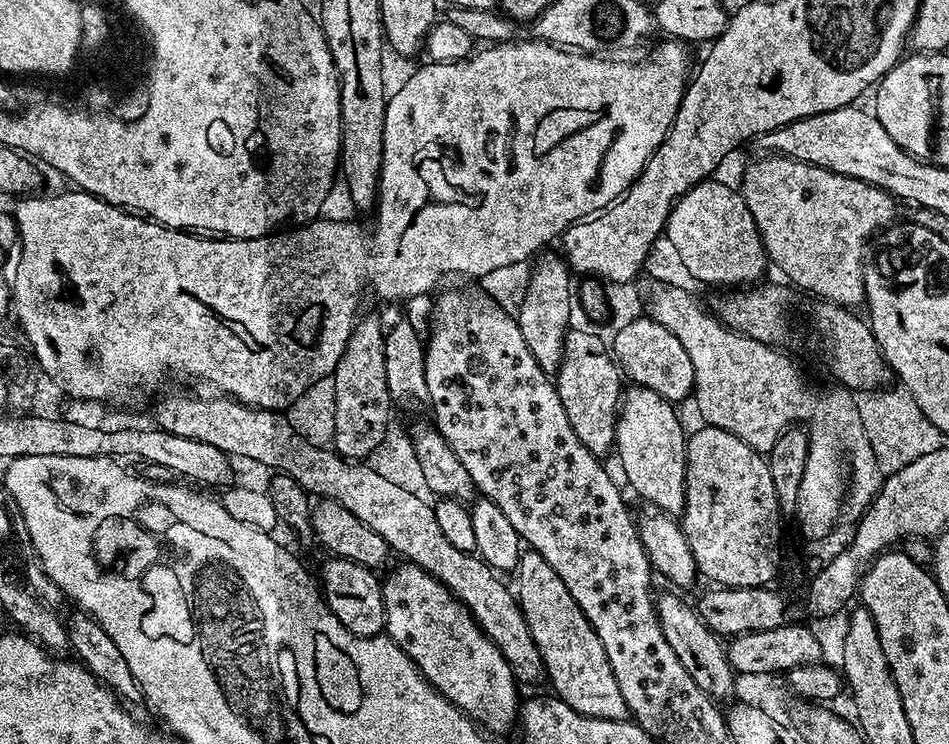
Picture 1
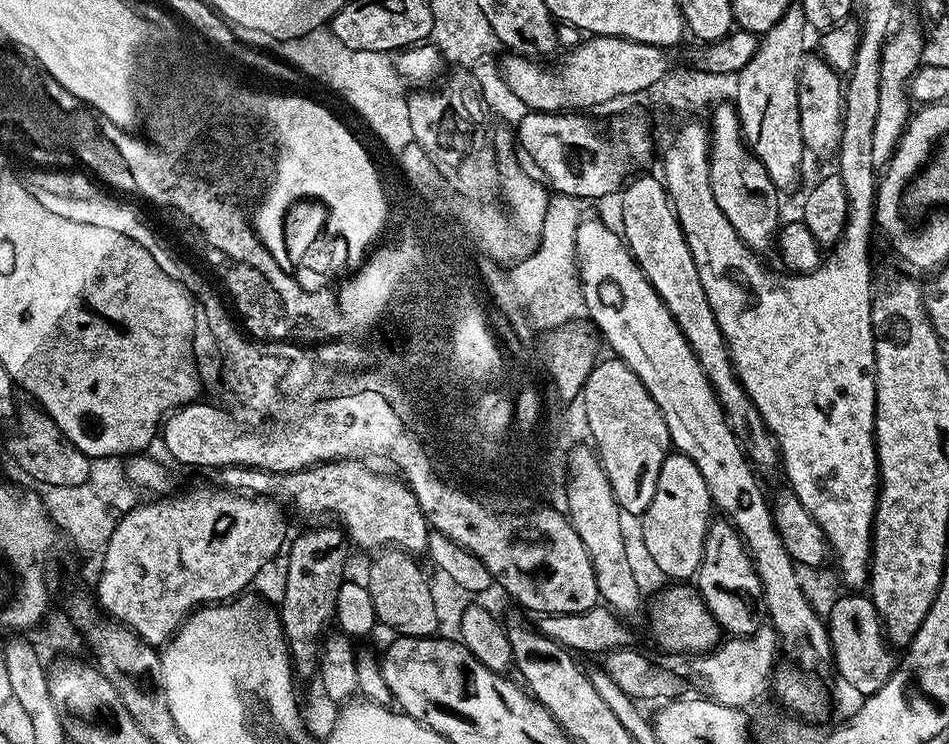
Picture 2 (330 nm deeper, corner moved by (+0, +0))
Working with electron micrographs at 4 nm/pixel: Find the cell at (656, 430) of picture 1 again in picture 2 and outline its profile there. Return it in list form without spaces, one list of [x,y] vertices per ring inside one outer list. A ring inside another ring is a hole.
[[[673,451],[666,462],[662,462],[654,498],[640,521],[642,538],[665,578],[672,582],[688,582],[700,571],[708,525],[713,519],[714,505],[706,478],[702,478],[698,466],[694,466],[690,458]]]

